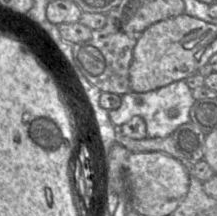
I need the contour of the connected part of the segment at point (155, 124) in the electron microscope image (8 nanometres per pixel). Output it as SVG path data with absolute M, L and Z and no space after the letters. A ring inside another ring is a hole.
M179 80L149 92L137 93L130 91L123 94L121 95L121 105L108 113L111 123L116 128L121 127L132 117L139 116L145 121L148 138L164 138L170 136L180 125L191 122L189 113L194 102L192 90L185 80ZM170 109L177 110L175 117L169 117L168 111Z

